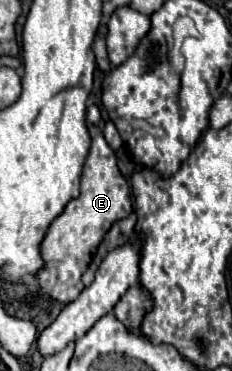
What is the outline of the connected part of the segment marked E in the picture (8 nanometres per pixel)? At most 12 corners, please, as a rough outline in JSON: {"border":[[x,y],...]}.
{"border":[[90,124],[80,196],[42,242],[40,288],[84,290],[92,252],[132,212],[126,178]]}

